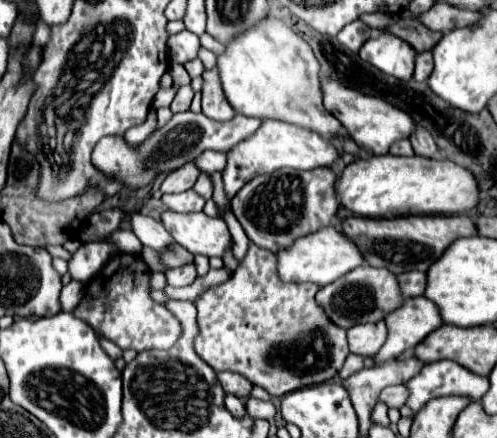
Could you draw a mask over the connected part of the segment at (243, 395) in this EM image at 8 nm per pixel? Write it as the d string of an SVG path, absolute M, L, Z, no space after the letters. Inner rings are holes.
M220 372L218 380L226 394L234 394L240 400L246 400L252 392L252 382L248 382L244 376L238 376L232 372Z

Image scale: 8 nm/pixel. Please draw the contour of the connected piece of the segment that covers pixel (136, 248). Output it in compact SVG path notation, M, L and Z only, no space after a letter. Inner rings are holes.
M118 228L118 230L114 230L110 236L106 236L104 240L114 243L123 252L138 255L142 253L142 244L132 230Z

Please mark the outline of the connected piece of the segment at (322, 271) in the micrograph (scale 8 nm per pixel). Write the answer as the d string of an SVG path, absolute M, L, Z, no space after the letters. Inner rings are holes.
M334 226L320 228L318 232L312 232L308 236L296 238L290 246L276 252L278 260L278 276L282 282L314 282L314 284L330 284L350 272L352 268L364 264L362 254L354 248L354 244L348 244L348 240L336 230Z

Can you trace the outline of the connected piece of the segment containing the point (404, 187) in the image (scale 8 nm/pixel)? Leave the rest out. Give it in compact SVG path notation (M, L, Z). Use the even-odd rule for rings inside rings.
M370 156L348 164L336 180L342 206L356 216L396 218L406 214L462 214L478 206L480 190L474 174L450 160L422 156Z

